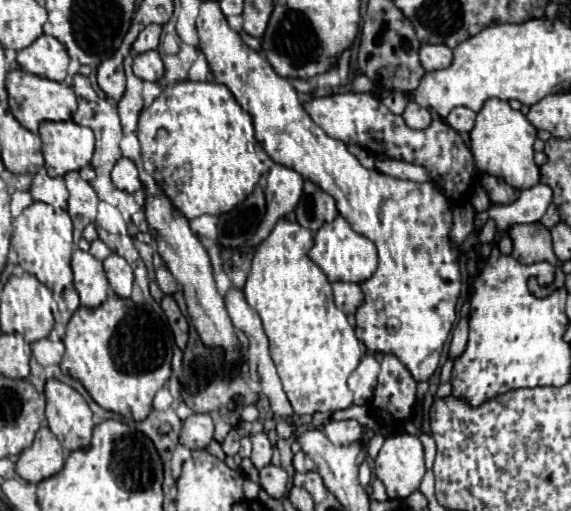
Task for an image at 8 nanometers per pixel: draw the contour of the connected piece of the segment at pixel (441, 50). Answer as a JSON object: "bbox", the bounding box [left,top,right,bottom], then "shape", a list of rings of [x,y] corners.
{"bbox":[420,44,452,72],"shape":[[[426,44],[420,48],[420,62],[424,66],[426,72],[432,72],[432,70],[442,70],[442,68],[448,68],[452,64],[452,50],[444,44]]]}

